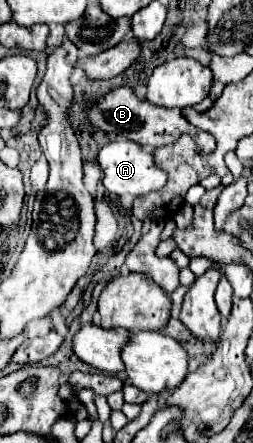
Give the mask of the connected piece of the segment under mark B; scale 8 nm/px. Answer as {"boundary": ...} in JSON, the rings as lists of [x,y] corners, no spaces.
{"boundary":[[[119,86],[119,88],[113,88],[111,92],[107,92],[105,96],[97,98],[91,106],[89,106],[89,122],[93,128],[97,130],[103,130],[105,134],[109,136],[123,136],[127,140],[133,140],[141,146],[149,144],[153,148],[159,148],[159,146],[167,146],[167,144],[173,144],[179,140],[181,134],[189,134],[195,144],[197,144],[197,150],[201,154],[209,154],[215,150],[215,138],[209,134],[209,132],[203,132],[195,126],[191,126],[183,116],[181,116],[181,110],[175,110],[175,108],[163,108],[163,106],[155,106],[147,100],[139,100],[133,90],[129,86]]]}

